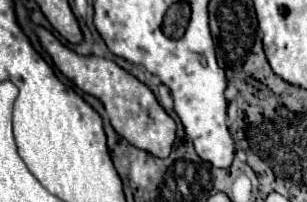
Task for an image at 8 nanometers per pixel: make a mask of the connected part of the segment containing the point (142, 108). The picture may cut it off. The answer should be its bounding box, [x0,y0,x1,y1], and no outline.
[34,26,176,158]

